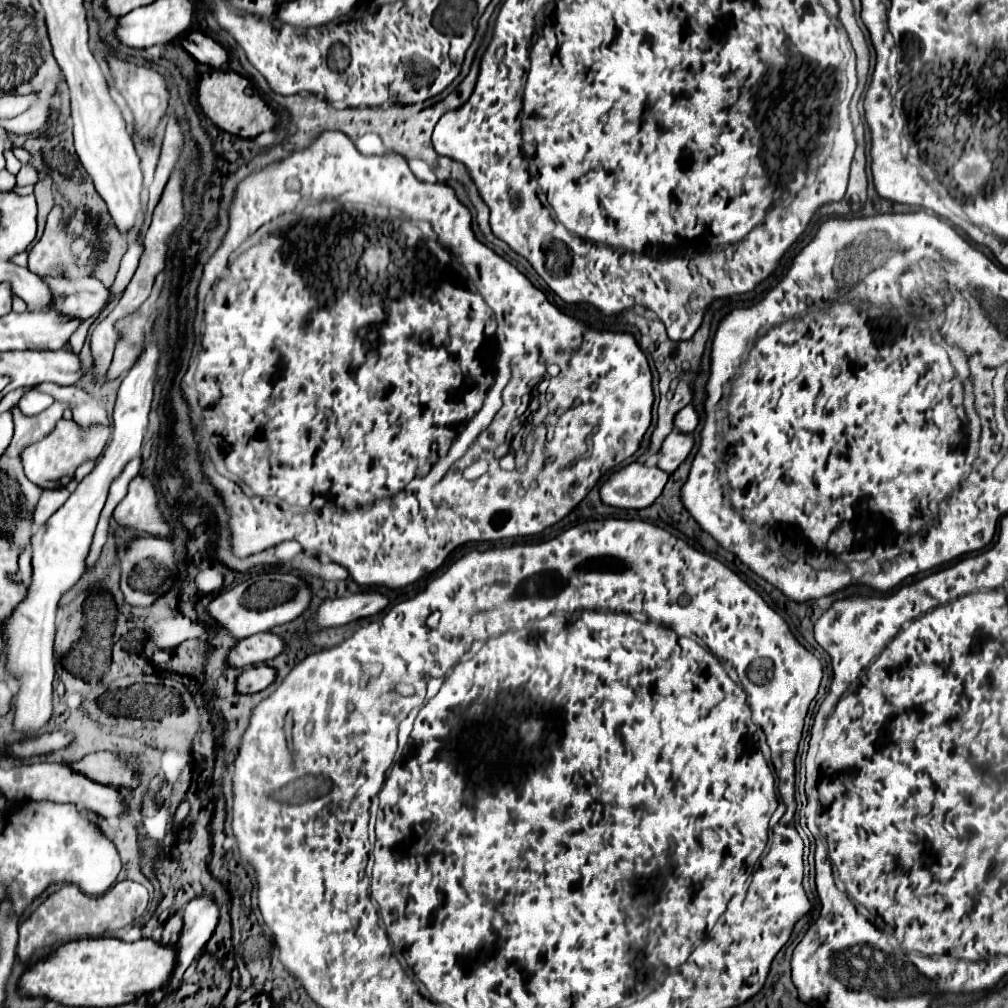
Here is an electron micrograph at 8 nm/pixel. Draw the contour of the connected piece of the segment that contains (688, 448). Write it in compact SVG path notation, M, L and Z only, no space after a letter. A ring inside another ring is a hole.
M672 432L662 448L660 448L660 460L658 460L658 468L662 468L664 472L672 474L692 452L694 448L694 438L690 434L682 434L682 432Z

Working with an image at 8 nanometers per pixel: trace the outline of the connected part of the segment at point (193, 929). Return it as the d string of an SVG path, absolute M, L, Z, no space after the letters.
M202 894L188 902L188 906L184 908L182 936L178 940L178 964L172 974L172 980L164 988L166 994L178 986L184 970L190 966L194 956L200 950L204 950L206 942L214 934L218 918L220 918L220 908L212 894Z

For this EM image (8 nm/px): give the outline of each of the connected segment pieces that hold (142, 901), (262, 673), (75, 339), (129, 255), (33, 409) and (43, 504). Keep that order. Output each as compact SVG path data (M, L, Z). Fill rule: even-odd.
M132 880L116 882L102 896L88 896L76 884L66 884L58 892L52 892L22 924L20 924L20 942L18 942L18 958L22 964L28 964L36 950L42 946L56 946L62 942L82 940L82 938L98 938L106 932L116 932L136 918L140 918L148 908L148 892L144 886Z
M268 664L252 666L252 668L244 670L244 672L238 676L236 690L238 690L240 694L254 694L254 692L260 692L260 690L268 688L274 680L276 680L276 670L270 668Z
M96 314L96 316L92 316L92 318L86 318L84 326L82 326L82 328L78 328L78 332L74 332L74 336L70 338L70 346L72 346L74 354L80 354L80 350L82 350L82 344L84 344L84 340L86 340L86 332L88 332L90 324L92 324L96 318L98 318L98 314Z
M128 236L128 252L124 254L118 276L116 276L116 280L114 280L112 288L110 288L112 298L128 286L128 282L132 280L132 276L134 276L134 272L138 268L138 260L142 256L142 246L138 246L138 242L142 242L142 240L138 240L138 236Z
M30 390L28 394L24 394L24 398L18 402L20 410L24 414L38 414L42 410L46 410L50 404L52 404L52 396L46 396L42 392L36 392L36 390Z
M58 488L58 490L44 490L38 504L36 504L36 512L32 512L32 524L34 528L42 526L66 500L68 500L70 492L66 488Z

